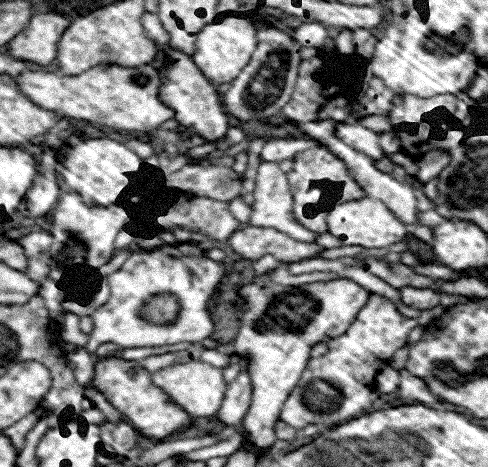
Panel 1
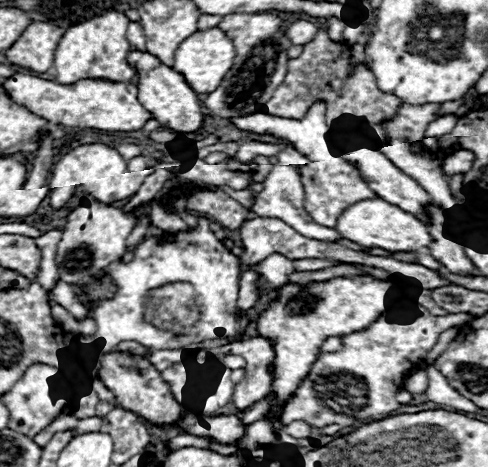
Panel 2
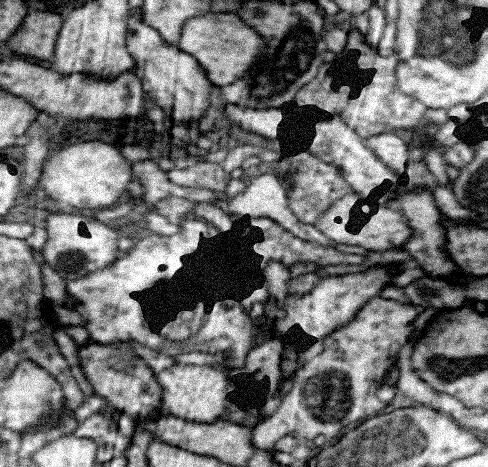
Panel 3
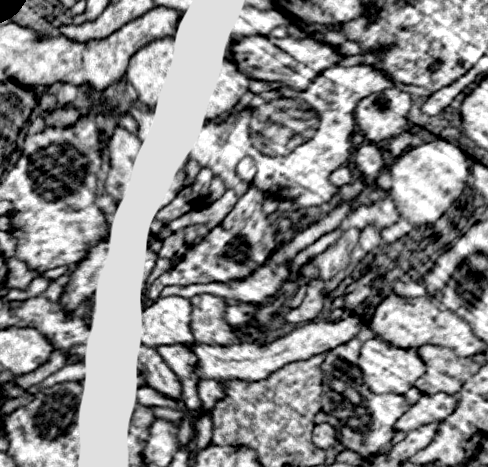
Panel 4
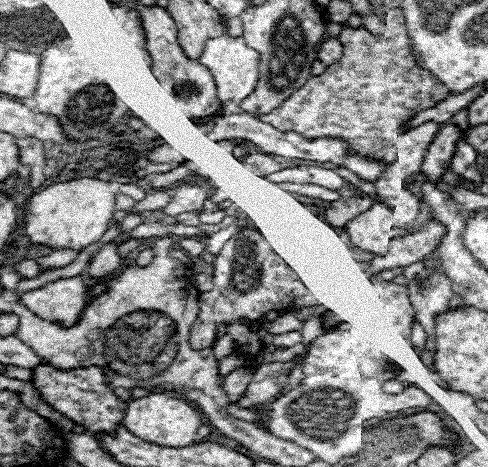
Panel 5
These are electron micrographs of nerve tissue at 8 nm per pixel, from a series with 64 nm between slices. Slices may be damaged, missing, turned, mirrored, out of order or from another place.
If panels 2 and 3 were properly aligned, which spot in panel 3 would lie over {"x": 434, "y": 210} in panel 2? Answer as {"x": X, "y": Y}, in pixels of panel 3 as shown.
{"x": 420, "y": 205}

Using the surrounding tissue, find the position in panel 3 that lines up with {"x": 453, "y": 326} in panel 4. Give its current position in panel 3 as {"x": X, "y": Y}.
{"x": 135, "y": 42}

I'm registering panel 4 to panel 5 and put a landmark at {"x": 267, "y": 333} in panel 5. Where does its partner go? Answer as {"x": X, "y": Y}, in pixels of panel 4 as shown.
{"x": 184, "y": 226}

